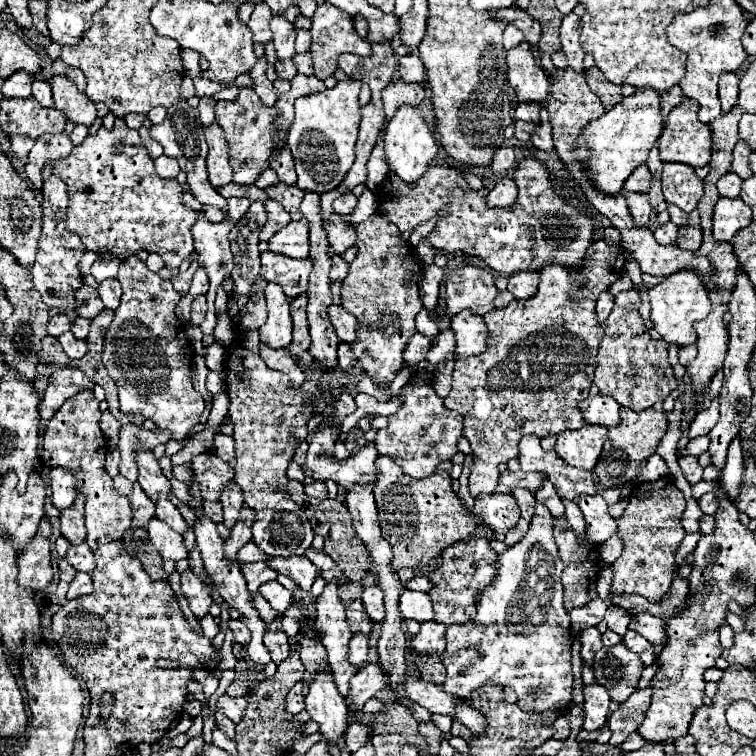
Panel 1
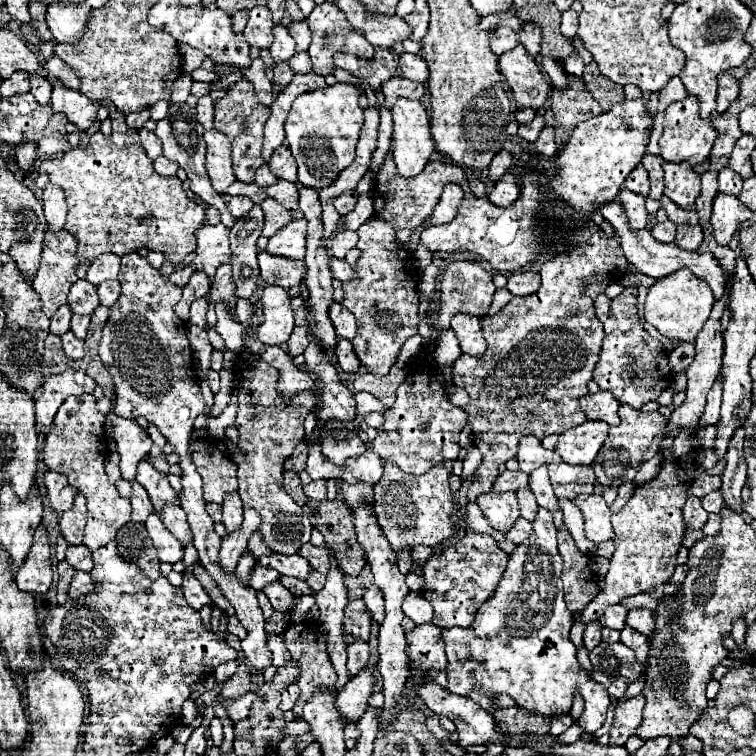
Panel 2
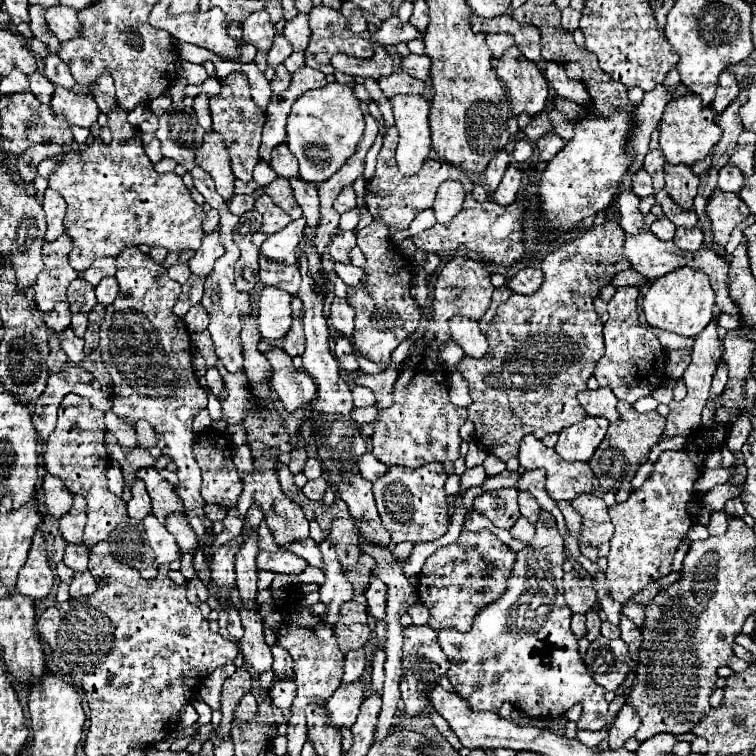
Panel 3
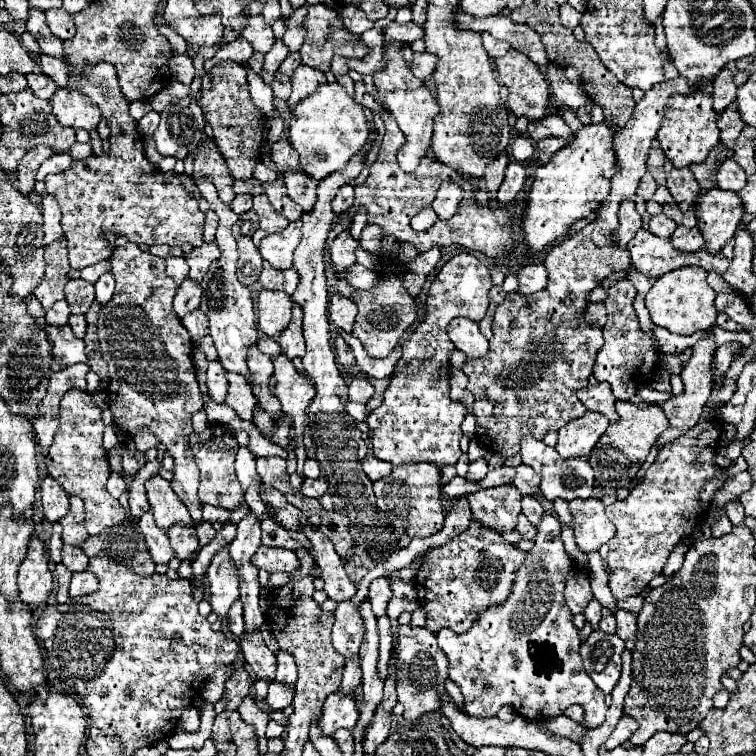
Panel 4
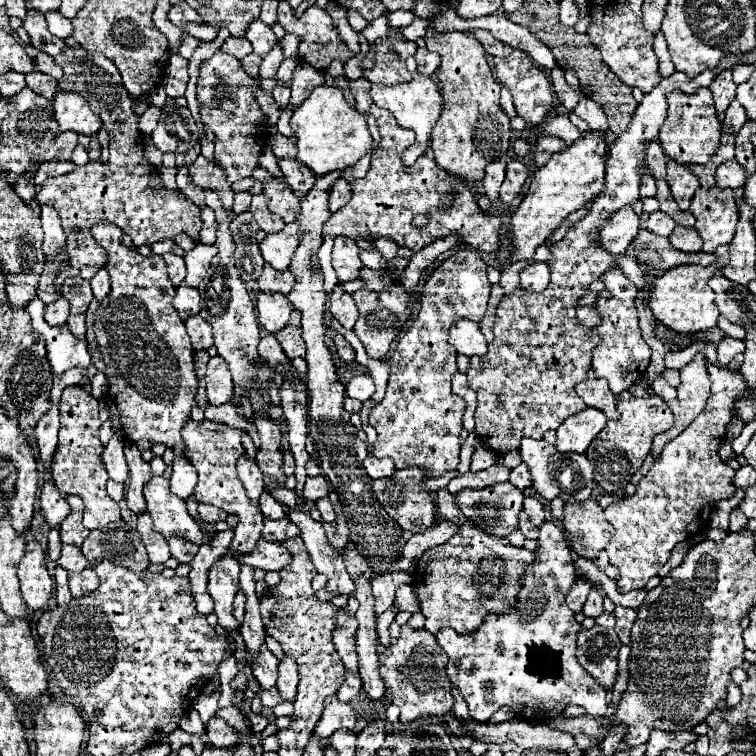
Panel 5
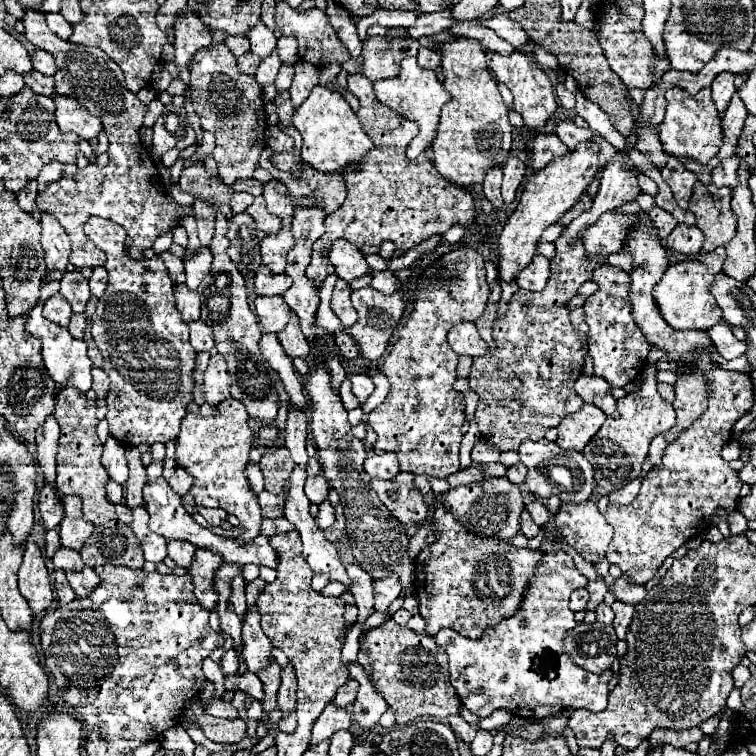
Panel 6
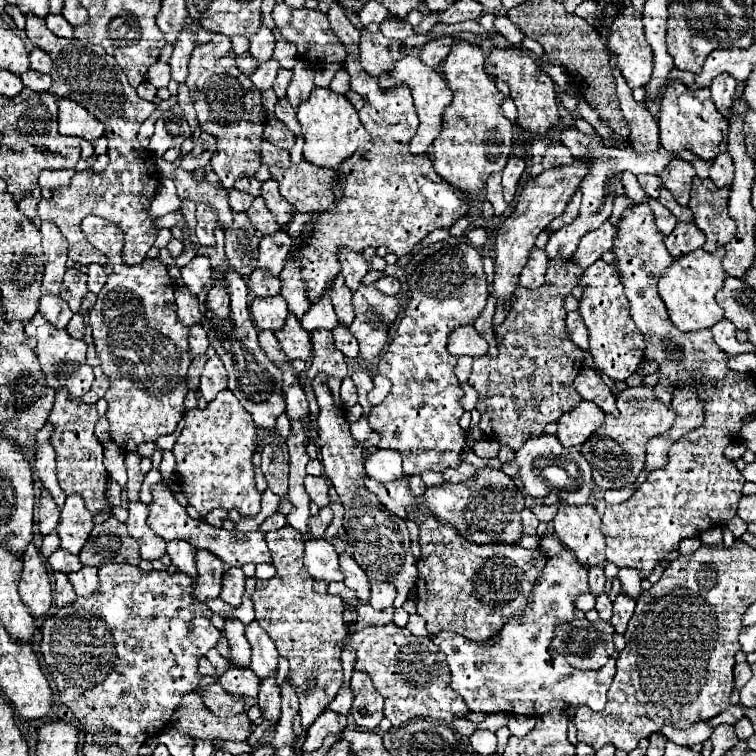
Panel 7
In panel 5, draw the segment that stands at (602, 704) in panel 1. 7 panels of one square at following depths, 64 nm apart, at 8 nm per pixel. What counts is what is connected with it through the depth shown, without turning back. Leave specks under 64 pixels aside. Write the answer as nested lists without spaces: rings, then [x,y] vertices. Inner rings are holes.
[[[546,520],[540,526],[536,560],[526,568],[516,606],[508,614],[486,616],[474,636],[464,636],[450,628],[436,634],[438,644],[448,654],[448,678],[460,690],[476,722],[488,722],[502,706],[516,712],[518,718],[536,722],[556,718],[570,704],[582,706],[590,716],[606,714],[604,688],[588,676],[574,656],[580,624],[566,604],[566,594],[576,578],[564,532],[552,520]]]

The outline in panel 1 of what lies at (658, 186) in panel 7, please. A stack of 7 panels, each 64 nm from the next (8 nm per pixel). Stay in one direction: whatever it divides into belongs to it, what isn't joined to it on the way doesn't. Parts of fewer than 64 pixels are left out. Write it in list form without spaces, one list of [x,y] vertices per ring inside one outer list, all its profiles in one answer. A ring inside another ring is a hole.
[[[642,164],[624,182],[624,190],[628,190],[628,192],[648,192],[650,190],[650,178],[652,178],[652,174],[650,174],[648,166]]]

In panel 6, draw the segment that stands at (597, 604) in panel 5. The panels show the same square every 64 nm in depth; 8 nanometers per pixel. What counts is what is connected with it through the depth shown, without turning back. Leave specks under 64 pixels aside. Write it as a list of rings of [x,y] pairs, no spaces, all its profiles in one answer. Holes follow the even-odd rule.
[[[596,578],[596,580],[590,580],[588,582],[588,592],[590,592],[590,602],[588,602],[588,608],[586,610],[594,610],[596,604],[604,598],[604,594],[608,592],[608,586],[604,582],[604,578]]]

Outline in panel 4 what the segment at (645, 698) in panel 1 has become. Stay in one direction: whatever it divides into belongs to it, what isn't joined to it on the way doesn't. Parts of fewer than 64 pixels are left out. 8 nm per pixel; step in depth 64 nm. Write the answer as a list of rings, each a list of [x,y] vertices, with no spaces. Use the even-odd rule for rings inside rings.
[[[622,716],[620,718],[620,722],[616,724],[616,728],[614,728],[614,732],[610,734],[610,738],[606,740],[606,750],[614,750],[616,746],[620,746],[622,742],[626,742],[630,736],[632,736],[632,732],[638,728],[638,724],[636,724],[636,720],[634,718],[628,718],[628,716]]]

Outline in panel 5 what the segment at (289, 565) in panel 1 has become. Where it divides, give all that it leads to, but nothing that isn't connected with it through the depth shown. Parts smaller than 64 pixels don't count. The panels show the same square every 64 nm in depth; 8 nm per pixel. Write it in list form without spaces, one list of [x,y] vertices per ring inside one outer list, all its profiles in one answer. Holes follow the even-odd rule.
[[[264,538],[258,540],[256,548],[248,556],[240,556],[240,564],[250,564],[262,570],[280,570],[288,566],[290,554],[278,542],[268,542]]]

